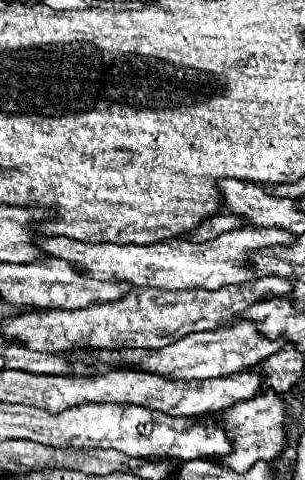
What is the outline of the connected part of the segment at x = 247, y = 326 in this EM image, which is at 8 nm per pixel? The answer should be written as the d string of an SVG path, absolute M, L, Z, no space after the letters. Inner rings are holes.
M240 321L234 327L222 327L220 331L202 331L192 333L180 339L180 343L162 347L162 349L124 349L124 351L74 351L72 355L64 353L70 361L104 361L110 365L124 365L140 371L156 371L158 375L170 377L170 379L212 379L212 377L224 377L232 375L236 371L248 371L260 361L268 359L276 351L280 351L286 345L284 337L268 339L260 333L256 321Z

